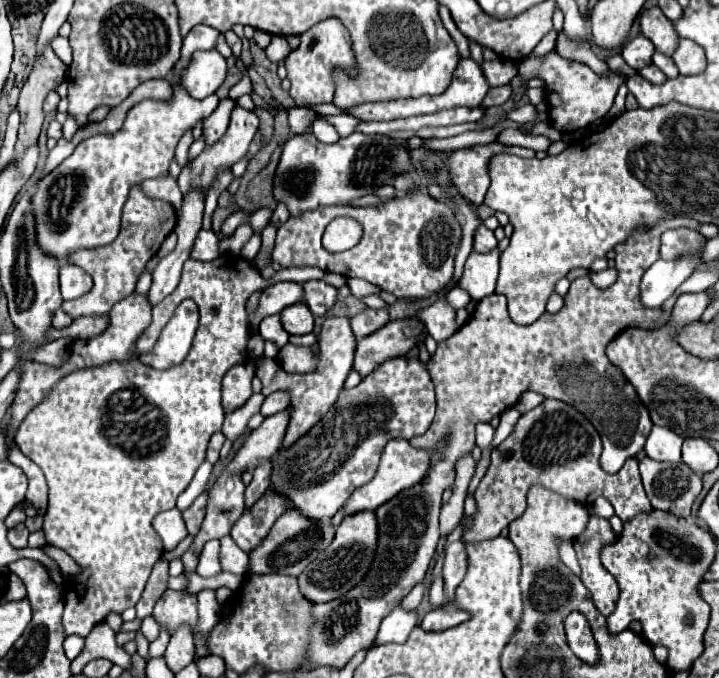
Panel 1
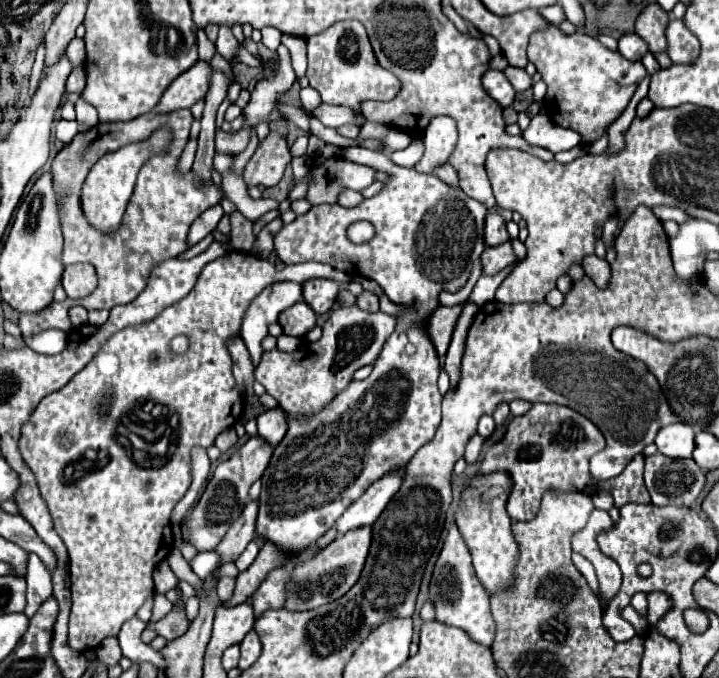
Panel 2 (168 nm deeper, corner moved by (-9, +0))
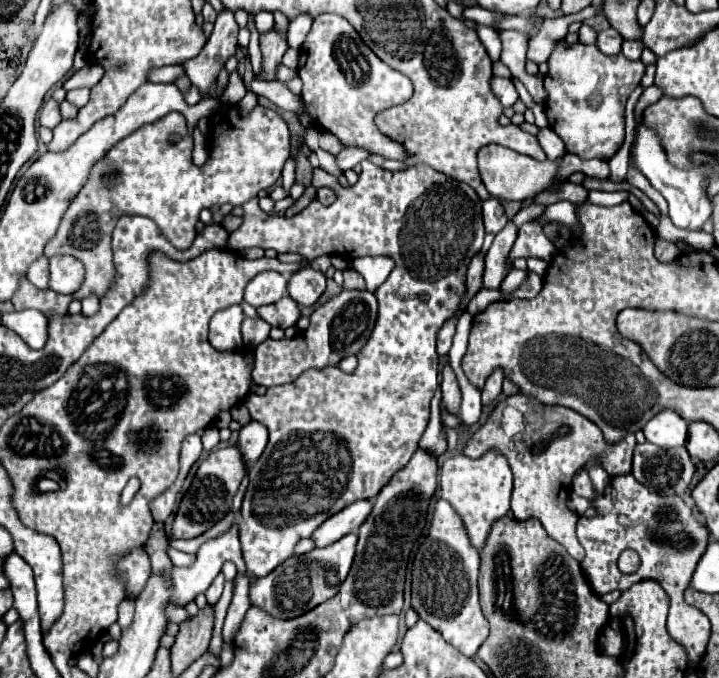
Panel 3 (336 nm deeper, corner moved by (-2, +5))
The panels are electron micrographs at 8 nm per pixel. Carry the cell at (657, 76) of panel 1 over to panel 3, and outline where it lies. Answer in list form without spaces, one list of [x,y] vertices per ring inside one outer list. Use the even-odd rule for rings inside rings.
[[[624,40],[622,42],[622,54],[630,60],[640,60],[640,54],[642,54],[642,42],[640,40]]]

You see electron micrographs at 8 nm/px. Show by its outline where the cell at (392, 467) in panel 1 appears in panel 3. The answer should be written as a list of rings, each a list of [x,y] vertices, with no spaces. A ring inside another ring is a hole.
[[[358,500],[350,506],[346,506],[342,512],[330,516],[314,534],[312,540],[316,544],[316,548],[326,548],[334,542],[338,542],[342,536],[356,532],[362,522],[368,518],[372,510],[372,500]]]

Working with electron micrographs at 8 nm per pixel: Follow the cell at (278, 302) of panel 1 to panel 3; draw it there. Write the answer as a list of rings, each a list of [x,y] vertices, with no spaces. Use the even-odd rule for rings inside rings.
[[[262,272],[244,290],[244,300],[254,308],[278,302],[286,292],[286,278],[278,272]]]

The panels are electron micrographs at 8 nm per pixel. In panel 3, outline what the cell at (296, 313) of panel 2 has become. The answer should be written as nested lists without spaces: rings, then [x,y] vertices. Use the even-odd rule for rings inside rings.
[[[284,296],[284,298],[280,298],[280,300],[274,302],[274,304],[256,308],[256,312],[258,312],[258,316],[260,316],[262,320],[266,320],[270,326],[278,326],[278,328],[282,328],[282,330],[294,326],[296,320],[300,318],[298,304],[296,304],[290,296]]]

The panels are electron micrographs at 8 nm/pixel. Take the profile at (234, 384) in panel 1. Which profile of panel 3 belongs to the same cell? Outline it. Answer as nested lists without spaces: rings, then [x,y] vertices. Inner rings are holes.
[[[240,306],[218,310],[210,320],[210,344],[216,350],[238,350],[242,348],[240,324],[244,320]]]

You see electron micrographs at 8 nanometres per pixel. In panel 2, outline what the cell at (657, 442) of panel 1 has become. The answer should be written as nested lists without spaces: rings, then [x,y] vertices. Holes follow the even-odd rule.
[[[673,423],[659,429],[655,437],[655,445],[659,453],[667,457],[691,457],[695,447],[693,437],[695,437],[695,429],[691,425]]]

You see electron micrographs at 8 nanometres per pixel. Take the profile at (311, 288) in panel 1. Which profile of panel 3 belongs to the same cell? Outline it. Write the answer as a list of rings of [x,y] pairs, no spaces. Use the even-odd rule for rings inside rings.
[[[302,266],[288,280],[288,294],[300,306],[312,306],[324,292],[326,278],[312,266]]]

